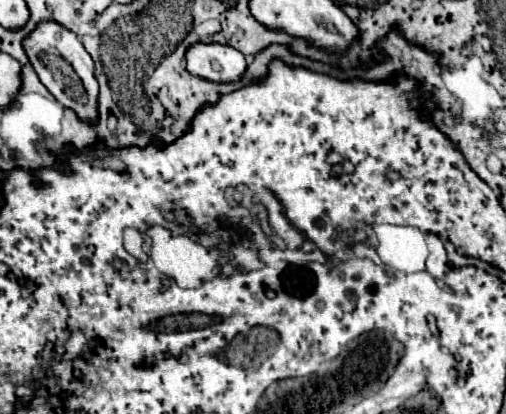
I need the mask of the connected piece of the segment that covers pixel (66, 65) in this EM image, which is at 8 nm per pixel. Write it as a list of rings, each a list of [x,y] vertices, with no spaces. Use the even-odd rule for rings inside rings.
[[[40,21],[34,31],[24,37],[22,41],[22,47],[38,75],[38,79],[42,81],[42,85],[56,97],[56,101],[64,107],[70,107],[74,109],[78,115],[82,115],[82,119],[86,121],[92,121],[98,111],[96,111],[96,97],[98,97],[98,83],[96,83],[96,77],[94,77],[94,61],[92,57],[86,53],[84,45],[80,43],[80,39],[70,31],[66,29],[64,25],[56,23],[56,21]],[[72,77],[78,77],[82,81],[82,87],[84,87],[84,99],[70,99],[70,91],[68,91],[68,85],[64,85],[60,79],[72,79]]]

